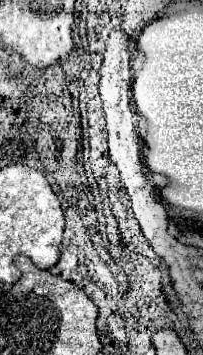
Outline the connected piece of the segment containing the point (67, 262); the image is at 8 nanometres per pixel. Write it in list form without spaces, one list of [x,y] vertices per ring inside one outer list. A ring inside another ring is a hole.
[[[62,249],[62,257],[60,257],[60,261],[56,263],[56,269],[58,269],[60,273],[70,273],[76,265],[78,265],[78,257],[76,257],[72,251],[64,251],[64,249]]]

